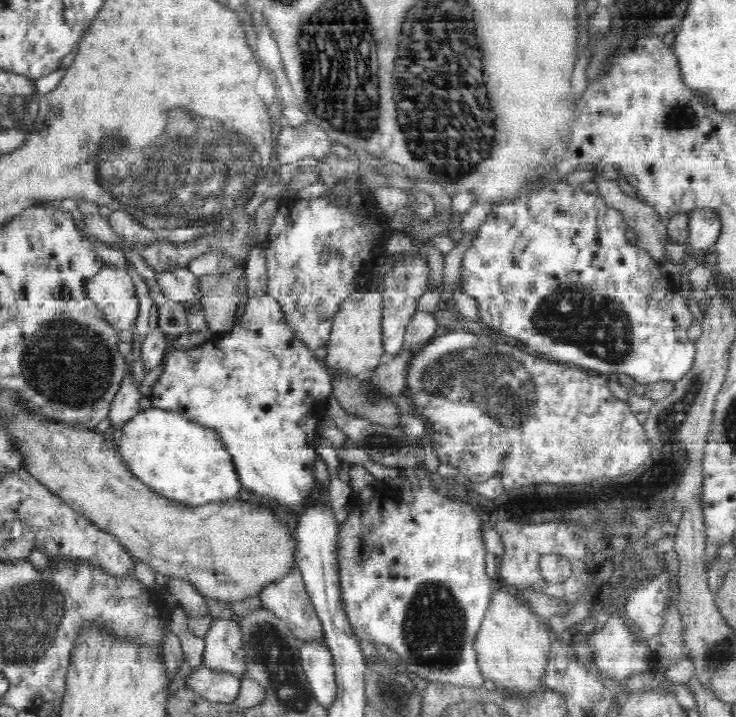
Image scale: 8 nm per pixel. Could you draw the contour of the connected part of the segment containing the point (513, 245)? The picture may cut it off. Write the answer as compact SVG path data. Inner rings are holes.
M563 181L531 191L527 196L517 200L510 200L505 204L493 207L484 223L477 229L477 238L472 247L463 254L461 262L460 290L476 299L479 318L496 334L504 334L512 338L512 342L519 346L530 346L530 352L544 354L544 359L570 362L573 366L580 366L596 370L596 372L616 372L631 376L636 383L652 384L658 381L672 381L674 384L692 368L695 359L695 343L688 340L688 328L692 324L692 313L687 304L682 304L682 298L672 292L668 280L662 276L658 264L654 266L650 252L631 246L626 239L627 222L625 216L614 207L610 207L602 199L602 195L588 194L578 185L570 185Z

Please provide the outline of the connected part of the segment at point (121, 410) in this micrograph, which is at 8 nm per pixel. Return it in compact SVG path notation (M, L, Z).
M131 358L127 360L128 373L123 378L122 388L118 390L109 410L110 425L117 433L120 433L120 429L117 429L118 426L124 426L136 413L143 410L138 403L143 395L129 374L129 366L132 366L130 361Z

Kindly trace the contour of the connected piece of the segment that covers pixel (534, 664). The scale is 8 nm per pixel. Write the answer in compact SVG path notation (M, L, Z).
M498 584L478 635L474 638L477 664L482 674L502 686L506 692L524 696L536 694L542 686L554 638L547 629L547 621L533 613L510 588Z

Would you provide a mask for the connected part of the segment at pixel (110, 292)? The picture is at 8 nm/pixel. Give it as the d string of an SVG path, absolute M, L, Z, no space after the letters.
M103 264L102 268L88 280L87 292L90 299L103 311L110 326L116 330L134 330L139 316L139 300L133 278L126 269Z

